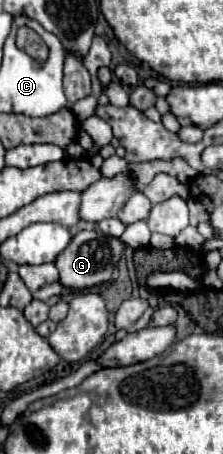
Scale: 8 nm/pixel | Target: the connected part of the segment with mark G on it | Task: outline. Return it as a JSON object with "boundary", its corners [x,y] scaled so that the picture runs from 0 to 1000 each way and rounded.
{"boundary":[[[363,507],[345,520],[327,520],[318,537],[247,573],[247,581],[274,599],[265,621],[283,630],[336,634],[336,639],[372,639],[372,634],[408,634],[453,621],[480,621],[498,612],[498,599],[525,586],[534,568],[552,564],[552,551],[561,551],[561,537],[534,524],[453,515],[453,507]]]}

